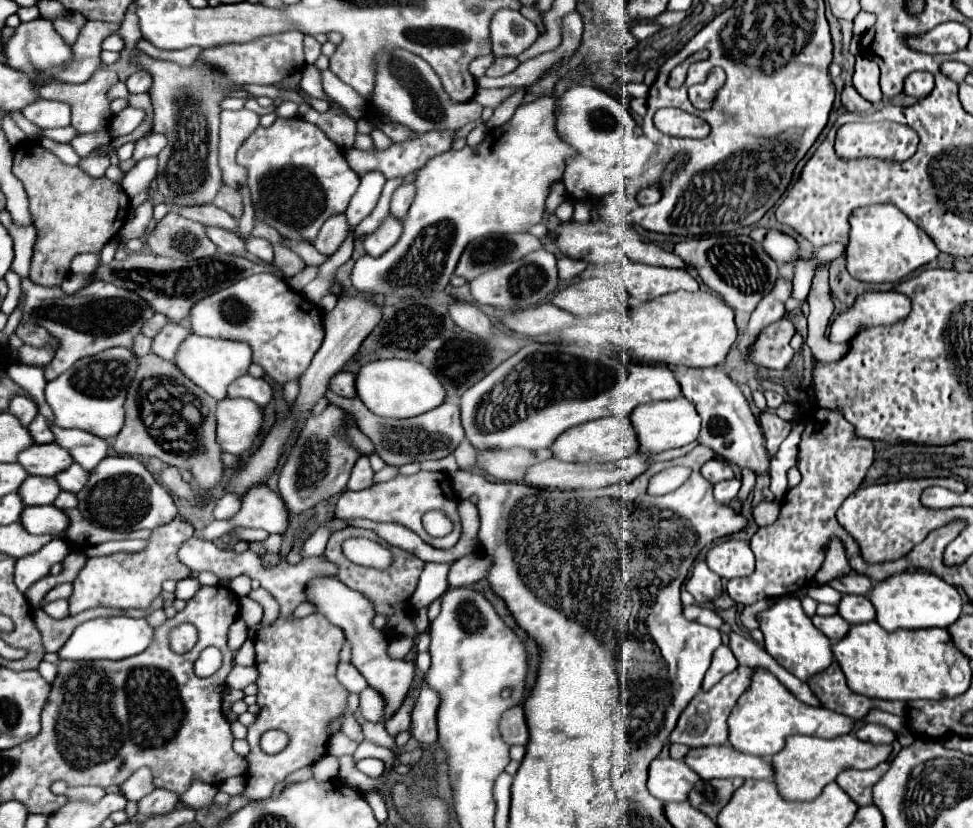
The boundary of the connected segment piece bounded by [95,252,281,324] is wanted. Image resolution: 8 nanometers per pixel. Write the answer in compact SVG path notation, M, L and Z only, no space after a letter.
M135 252L129 254L125 260L113 258L109 264L99 262L95 276L105 282L113 282L119 288L127 288L141 296L155 312L167 316L169 322L183 322L189 318L193 304L197 304L201 298L211 296L213 292L225 288L225 272L227 272L227 286L235 284L241 278L247 278L257 272L275 272L281 274L279 270L273 268L273 264L261 266L255 264L247 258L237 258L237 256L225 256L225 254L215 254L211 258L201 258L201 260L173 260L173 258L159 258L149 252Z

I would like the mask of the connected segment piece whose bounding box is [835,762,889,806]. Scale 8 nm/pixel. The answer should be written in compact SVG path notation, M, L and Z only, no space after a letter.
M881 762L879 766L871 770L845 770L837 776L837 784L841 786L843 792L849 794L857 802L857 806L867 806L871 804L871 788L873 784L887 772L889 762Z

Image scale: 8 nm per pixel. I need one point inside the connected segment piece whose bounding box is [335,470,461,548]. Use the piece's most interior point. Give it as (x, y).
(404, 499)

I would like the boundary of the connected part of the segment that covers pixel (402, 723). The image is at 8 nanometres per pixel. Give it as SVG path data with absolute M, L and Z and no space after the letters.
M407 696L407 700L401 704L401 708L395 712L395 716L385 722L385 730L391 736L395 736L395 732L399 732L399 730L409 730L409 718L411 718L413 706L415 706L415 698Z

